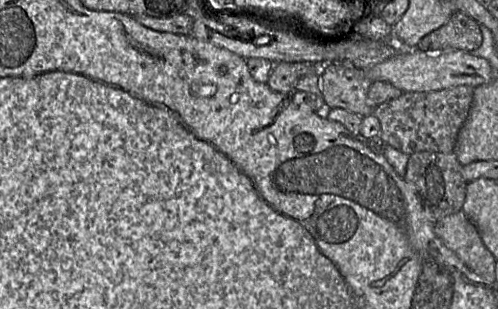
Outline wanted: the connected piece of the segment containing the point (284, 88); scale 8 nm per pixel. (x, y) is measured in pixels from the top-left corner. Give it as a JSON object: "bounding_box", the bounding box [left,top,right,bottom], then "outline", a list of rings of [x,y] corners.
{"bounding_box":[267,62,326,94],"outline":[[[279,62],[274,63],[267,85],[275,92],[291,94],[295,91],[297,80],[310,72],[320,72],[326,64],[308,62]]]}

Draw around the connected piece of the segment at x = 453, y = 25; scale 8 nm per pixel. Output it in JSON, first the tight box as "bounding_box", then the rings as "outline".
{"bounding_box":[417,11,482,52],"outline":[[[455,11],[444,25],[422,37],[417,49],[425,52],[472,52],[482,40],[481,25],[470,16]]]}

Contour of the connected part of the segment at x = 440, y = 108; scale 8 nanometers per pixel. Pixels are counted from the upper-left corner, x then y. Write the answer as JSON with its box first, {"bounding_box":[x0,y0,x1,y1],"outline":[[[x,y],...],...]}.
{"bounding_box":[373,85,475,155],"outline":[[[459,85],[429,92],[403,92],[398,98],[382,103],[374,108],[373,115],[380,121],[379,141],[411,155],[421,151],[452,153],[459,130],[465,123],[473,100],[475,87]]]}

